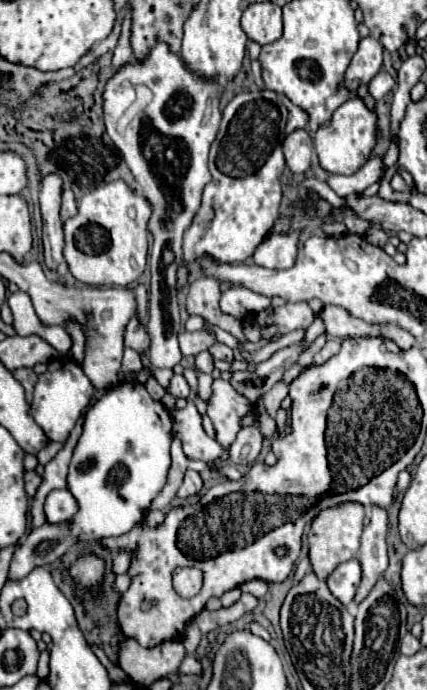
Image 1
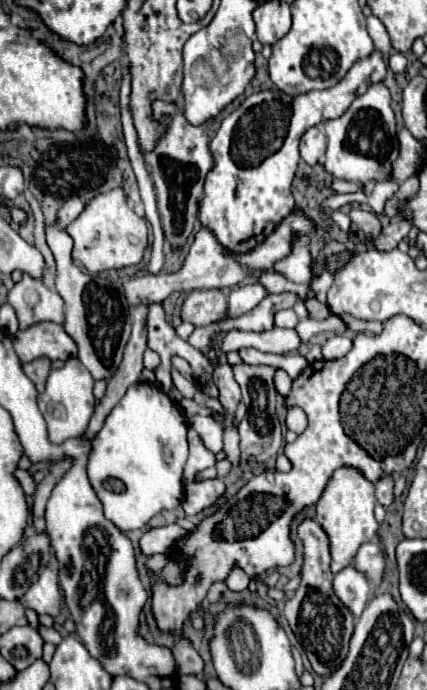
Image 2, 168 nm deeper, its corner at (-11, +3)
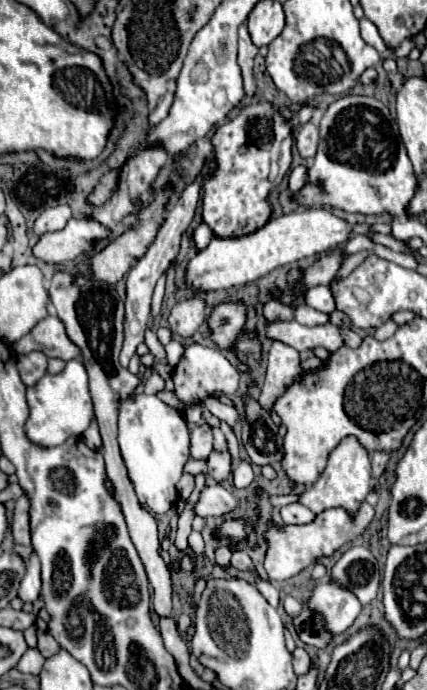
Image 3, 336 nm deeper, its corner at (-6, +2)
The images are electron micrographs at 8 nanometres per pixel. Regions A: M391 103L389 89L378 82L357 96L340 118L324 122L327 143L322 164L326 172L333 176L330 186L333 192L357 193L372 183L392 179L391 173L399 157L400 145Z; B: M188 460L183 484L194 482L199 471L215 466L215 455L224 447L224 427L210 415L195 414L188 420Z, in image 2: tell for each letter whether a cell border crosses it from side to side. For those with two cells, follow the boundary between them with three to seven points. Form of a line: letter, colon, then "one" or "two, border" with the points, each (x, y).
A: two, border (334, 179), (340, 178), (353, 181), (362, 189)
B: two, border (189, 426), (198, 433), (202, 442), (215, 454)

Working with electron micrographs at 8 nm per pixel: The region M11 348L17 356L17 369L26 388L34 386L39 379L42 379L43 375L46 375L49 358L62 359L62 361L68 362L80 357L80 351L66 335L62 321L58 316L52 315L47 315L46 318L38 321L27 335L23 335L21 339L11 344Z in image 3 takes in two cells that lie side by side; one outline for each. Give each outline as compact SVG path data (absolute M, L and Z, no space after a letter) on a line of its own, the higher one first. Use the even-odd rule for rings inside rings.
M52 315L38 321L27 335L11 344L11 348L16 356L41 351L48 358L62 359L65 362L80 357L80 351L66 335L62 321L58 316Z
M41 351L17 356L17 369L26 388L34 386L43 375L46 375L48 361L49 358Z

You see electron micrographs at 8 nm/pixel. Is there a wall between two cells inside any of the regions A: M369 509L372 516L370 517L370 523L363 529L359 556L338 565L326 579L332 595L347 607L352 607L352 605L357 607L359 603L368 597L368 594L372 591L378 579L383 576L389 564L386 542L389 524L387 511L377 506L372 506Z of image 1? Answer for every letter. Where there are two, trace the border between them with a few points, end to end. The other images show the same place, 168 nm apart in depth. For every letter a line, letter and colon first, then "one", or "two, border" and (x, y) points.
A: two, border (357, 558), (361, 575), (360, 582), (352, 597), (353, 604)

